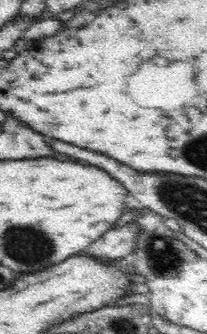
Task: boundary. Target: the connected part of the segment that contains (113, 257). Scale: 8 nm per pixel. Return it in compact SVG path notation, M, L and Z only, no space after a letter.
M125 224L107 231L101 239L89 245L83 254L113 263L137 247L137 237L139 237L137 226Z

